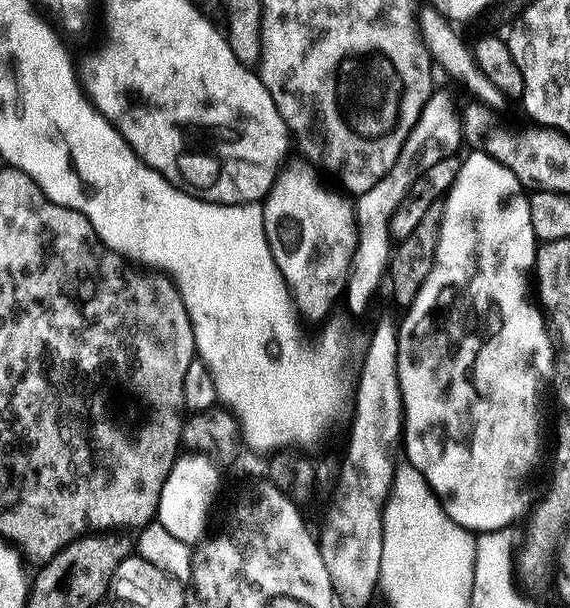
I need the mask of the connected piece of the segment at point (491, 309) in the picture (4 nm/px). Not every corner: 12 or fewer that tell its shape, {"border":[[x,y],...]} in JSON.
{"border":[[483,150],[396,341],[404,452],[523,517],[554,372],[526,189]]}

